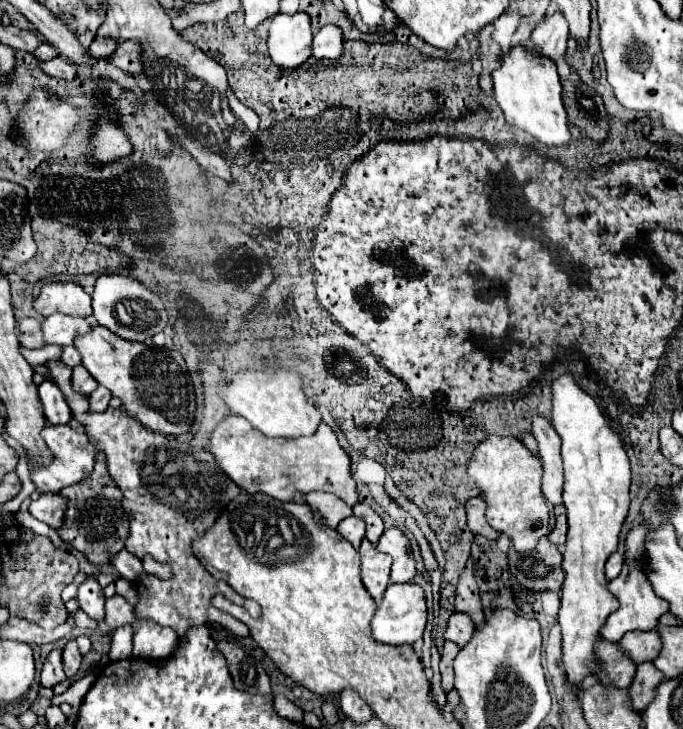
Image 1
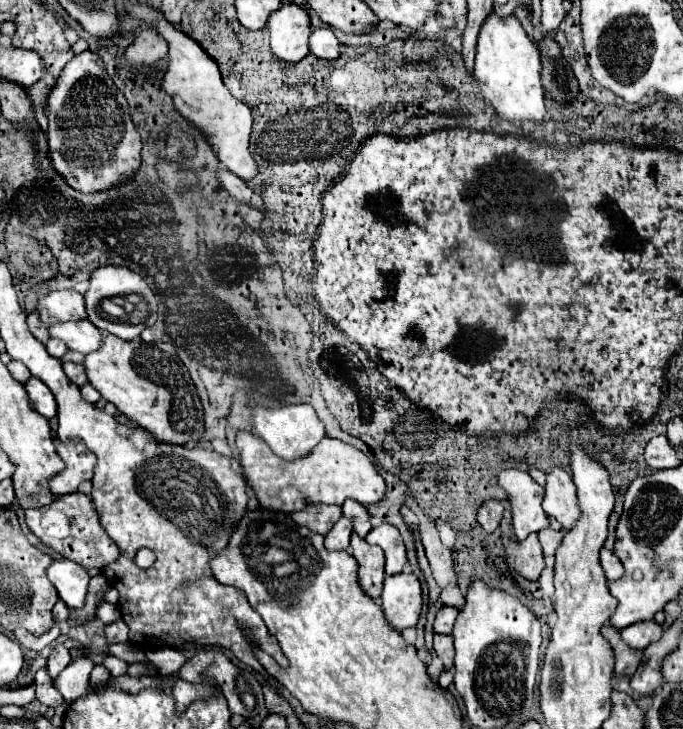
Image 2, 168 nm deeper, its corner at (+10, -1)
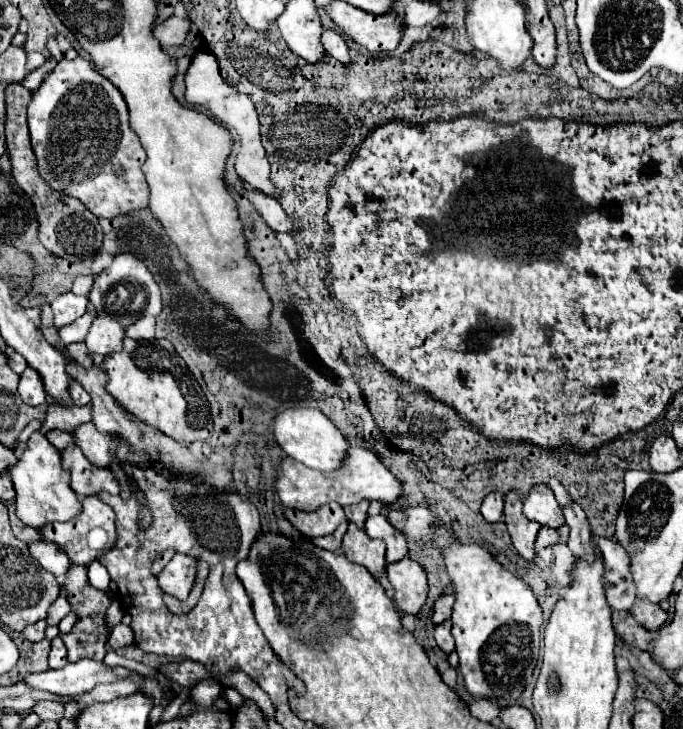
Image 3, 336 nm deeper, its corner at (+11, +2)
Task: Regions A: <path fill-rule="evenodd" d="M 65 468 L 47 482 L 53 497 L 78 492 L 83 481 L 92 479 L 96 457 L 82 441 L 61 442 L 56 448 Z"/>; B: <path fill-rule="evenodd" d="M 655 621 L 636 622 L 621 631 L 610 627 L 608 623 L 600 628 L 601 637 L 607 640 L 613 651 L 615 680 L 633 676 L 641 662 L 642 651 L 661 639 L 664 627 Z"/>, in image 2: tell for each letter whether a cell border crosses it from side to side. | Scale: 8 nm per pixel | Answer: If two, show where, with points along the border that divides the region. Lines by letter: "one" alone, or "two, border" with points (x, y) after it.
A: one
B: two, border (620, 631), (620, 638), (626, 645), (641, 651)

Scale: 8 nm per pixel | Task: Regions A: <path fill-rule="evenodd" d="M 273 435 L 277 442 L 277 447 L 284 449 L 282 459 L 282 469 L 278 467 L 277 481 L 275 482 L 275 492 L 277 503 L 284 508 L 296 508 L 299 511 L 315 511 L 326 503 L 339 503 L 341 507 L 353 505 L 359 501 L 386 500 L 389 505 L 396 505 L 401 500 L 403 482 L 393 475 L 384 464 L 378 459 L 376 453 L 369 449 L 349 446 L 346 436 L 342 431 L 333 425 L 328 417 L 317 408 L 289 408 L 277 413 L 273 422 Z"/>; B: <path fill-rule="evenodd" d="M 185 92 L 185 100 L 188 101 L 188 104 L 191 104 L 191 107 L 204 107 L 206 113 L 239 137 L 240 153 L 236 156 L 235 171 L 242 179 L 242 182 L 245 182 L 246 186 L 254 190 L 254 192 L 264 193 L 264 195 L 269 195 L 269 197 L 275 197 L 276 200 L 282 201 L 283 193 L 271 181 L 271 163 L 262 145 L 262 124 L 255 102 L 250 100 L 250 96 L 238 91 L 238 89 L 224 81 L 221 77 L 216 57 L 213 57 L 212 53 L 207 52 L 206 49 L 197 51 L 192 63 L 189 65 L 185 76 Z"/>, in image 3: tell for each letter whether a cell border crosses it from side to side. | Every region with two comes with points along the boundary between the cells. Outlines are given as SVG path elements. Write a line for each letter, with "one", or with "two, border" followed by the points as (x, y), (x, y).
A: two, border (349, 446), (344, 463), (335, 471), (312, 469), (288, 455), (284, 456)
B: one

